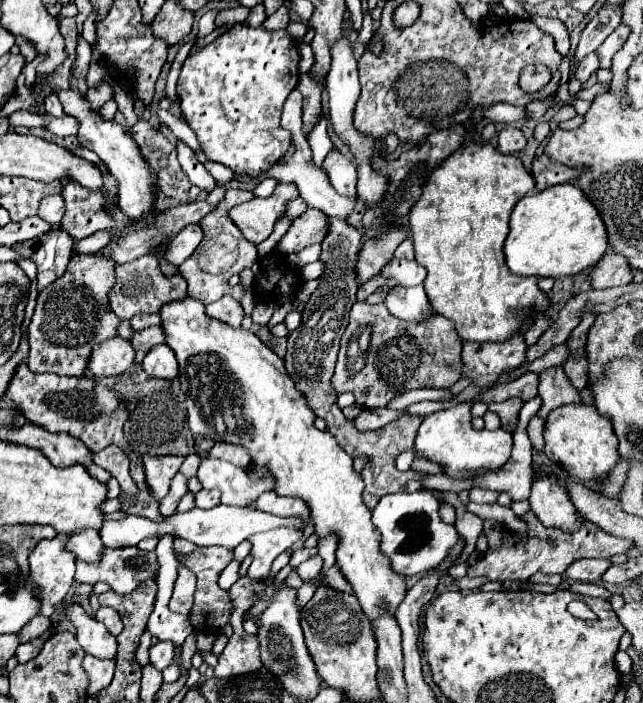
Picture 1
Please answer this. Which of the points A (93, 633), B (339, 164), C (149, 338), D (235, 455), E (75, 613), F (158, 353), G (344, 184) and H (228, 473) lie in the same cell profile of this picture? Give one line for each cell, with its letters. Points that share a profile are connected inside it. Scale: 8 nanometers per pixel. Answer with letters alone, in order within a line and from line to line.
A E
B G
C
D
F
H

